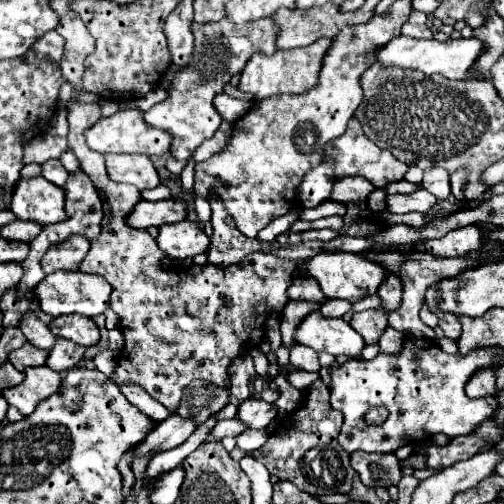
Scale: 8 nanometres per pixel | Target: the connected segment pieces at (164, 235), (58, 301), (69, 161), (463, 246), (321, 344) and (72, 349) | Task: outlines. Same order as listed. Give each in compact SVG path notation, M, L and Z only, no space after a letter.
M184 220L178 224L166 224L160 228L156 238L160 250L164 250L170 258L192 258L208 250L208 236L198 226L198 222Z
M52 272L48 274L36 288L34 288L40 308L50 316L62 316L62 314L82 314L88 318L94 318L102 314L108 308L112 286L96 274L84 274L84 272Z
M64 150L62 152L62 156L60 156L60 162L62 162L62 166L72 174L72 172L76 172L76 170L80 170L80 164L78 164L78 160L76 160L76 156L72 154L72 150Z
M464 226L438 240L424 242L424 250L436 258L458 258L470 252L478 252L484 232L476 226Z
M320 310L310 312L296 328L294 342L314 348L316 352L328 352L334 356L356 356L364 348L362 336L342 318L326 318Z
M56 338L56 344L50 350L46 366L56 372L68 372L82 360L82 356L84 356L84 348L80 348L78 344L72 344L70 340Z

